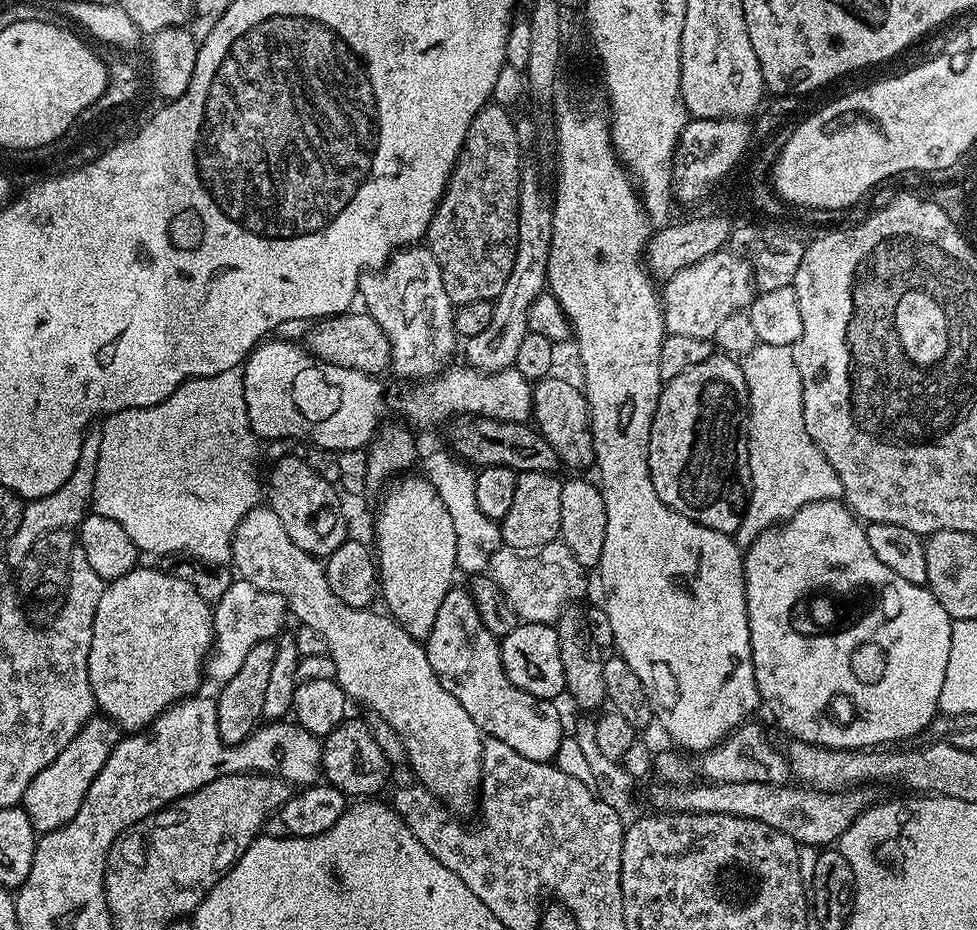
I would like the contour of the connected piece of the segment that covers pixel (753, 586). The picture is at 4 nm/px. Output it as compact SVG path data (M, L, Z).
M819 500L818 502L810 502L806 506L802 506L802 510L795 512L787 522L777 524L775 528L770 528L760 536L757 536L751 544L747 545L744 552L744 589L748 595L748 625L750 626L750 642L752 643L752 665L754 666L754 678L760 691L760 699L763 707L766 706L772 711L773 718L789 732L787 735L791 739L801 740L807 744L817 744L823 748L859 748L861 750L872 750L877 746L892 746L895 745L892 744L895 740L908 740L911 736L918 735L935 716L938 716L942 682L946 678L946 662L950 662L950 638L952 637L952 625L954 622L946 614L946 610L942 610L938 598L934 598L934 594L929 588L906 582L906 578L898 578L898 574L894 574L894 570L889 570L887 566L882 566L882 562L878 562L874 550L870 550L870 542L866 538L864 530L865 525L857 519L847 503L840 500Z

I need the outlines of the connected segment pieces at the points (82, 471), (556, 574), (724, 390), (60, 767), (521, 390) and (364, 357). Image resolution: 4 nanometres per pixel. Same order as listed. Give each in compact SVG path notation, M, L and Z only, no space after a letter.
M92 430L84 437L84 443L80 445L80 457L74 466L74 474L54 490L54 494L46 494L46 498L25 503L21 525L12 537L6 541L6 559L12 566L19 566L30 554L30 548L42 534L50 534L50 530L62 530L63 528L75 529L89 515L92 503L92 491L94 490L94 474L98 466L98 446L100 445L99 431Z
M553 542L527 554L517 554L513 549L502 546L492 555L490 575L492 581L502 590L517 617L530 624L555 625L565 608L580 602L576 600L582 599L588 592L588 580L584 577L587 576L586 569L578 562L578 558L574 558L574 554L570 554L570 550L563 542Z
M727 354L713 355L711 360L702 362L690 370L678 374L678 378L667 381L661 387L658 406L654 410L654 422L650 426L648 465L650 466L650 478L654 482L654 490L658 490L658 498L662 498L662 502L666 502L666 506L670 506L678 514L682 514L710 530L718 530L729 534L736 533L738 526L744 520L752 479L750 478L750 466L748 465L748 387L739 363L733 357Z
M103 714L93 715L91 720L84 723L82 730L78 730L76 737L65 746L62 754L58 754L58 758L54 758L54 762L50 762L50 766L38 773L30 786L26 786L22 807L36 833L58 830L66 826L70 818L74 818L74 814L78 814L78 806L82 806L82 798L86 798L90 782L98 778L98 770L102 770L106 758L112 753L113 744L120 739L121 729L113 720Z
M467 366L449 367L438 376L421 379L404 396L404 412L420 428L431 424L443 425L453 418L464 416L485 416L491 420L505 420L528 424L532 420L533 385L515 366L501 372L479 372Z
M349 310L339 316L321 318L311 325L308 332L307 351L318 360L325 360L334 366L346 366L368 376L379 377L380 371L392 362L392 347L378 322L367 311Z

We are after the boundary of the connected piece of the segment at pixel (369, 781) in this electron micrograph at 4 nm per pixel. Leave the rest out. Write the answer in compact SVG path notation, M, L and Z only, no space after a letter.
M345 719L322 740L322 776L329 784L342 790L349 798L372 798L384 788L388 780L390 765L382 750L378 750L378 742L370 734L367 723L363 719Z

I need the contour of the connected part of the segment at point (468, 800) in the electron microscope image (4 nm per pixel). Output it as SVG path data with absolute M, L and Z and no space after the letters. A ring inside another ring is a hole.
M257 506L254 510L250 510L246 514L246 518L242 518L242 522L238 522L238 530L232 539L232 558L230 561L231 567L248 583L255 586L258 590L266 590L284 597L285 604L288 605L288 611L294 617L297 616L297 621L300 624L310 626L314 630L318 630L318 634L322 634L322 638L326 638L326 646L336 667L335 681L340 685L344 695L349 701L360 704L365 704L365 709L368 712L376 712L382 718L386 718L386 722L390 722L390 726L394 726L394 730L402 738L404 749L408 751L407 763L412 764L412 772L417 776L419 783L423 787L428 788L439 800L444 803L445 808L449 813L460 814L456 812L468 812L477 807L478 797L480 795L480 775L482 774L482 746L484 740L480 727L474 722L474 718L470 718L470 714L466 714L466 710L462 710L462 702L458 702L458 698L454 698L454 694L450 694L442 686L442 682L438 682L438 678L434 674L434 670L428 661L428 653L425 645L419 640L415 640L410 634L406 634L406 630L402 630L402 626L398 626L396 621L387 614L379 616L376 610L366 608L351 608L346 606L338 598L338 594L334 594L334 590L330 590L330 582L324 573L324 564L315 556L311 556L306 550L294 546L294 541L290 539L290 534L286 534L286 530L282 530L282 522L278 522L278 514L274 514L274 510L267 506Z

